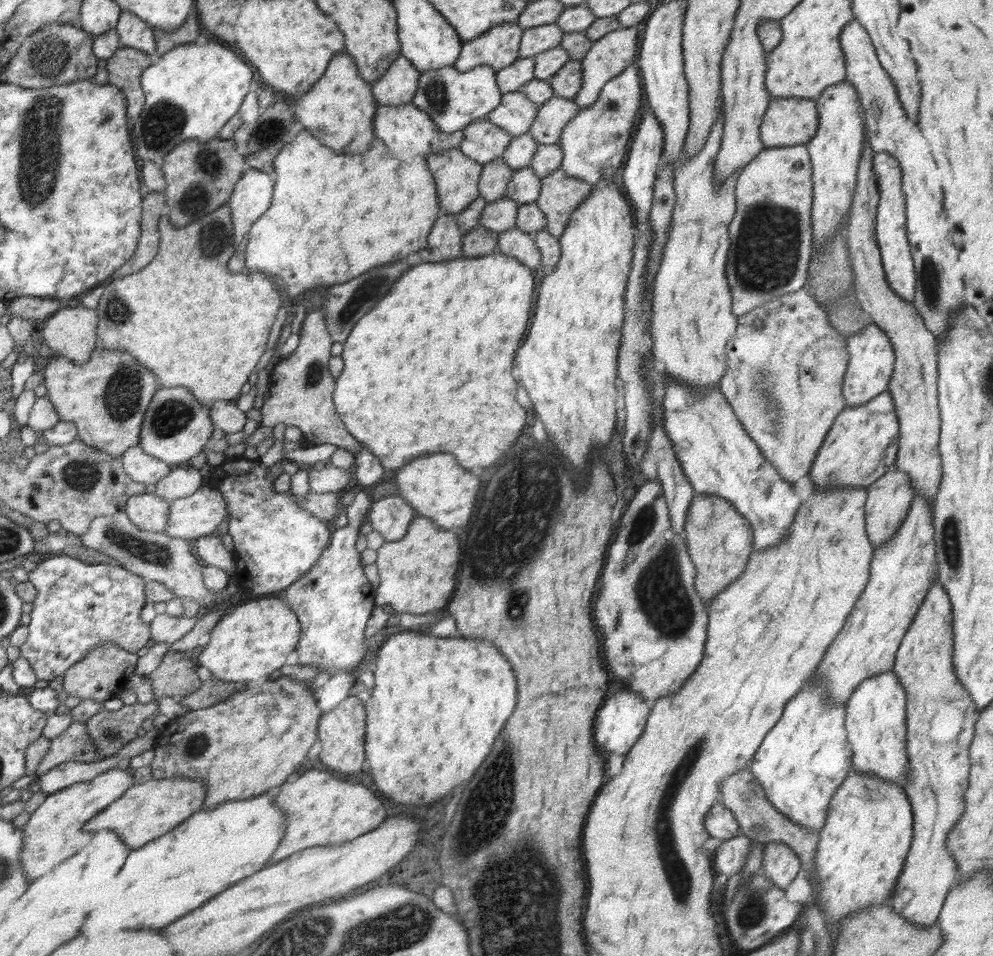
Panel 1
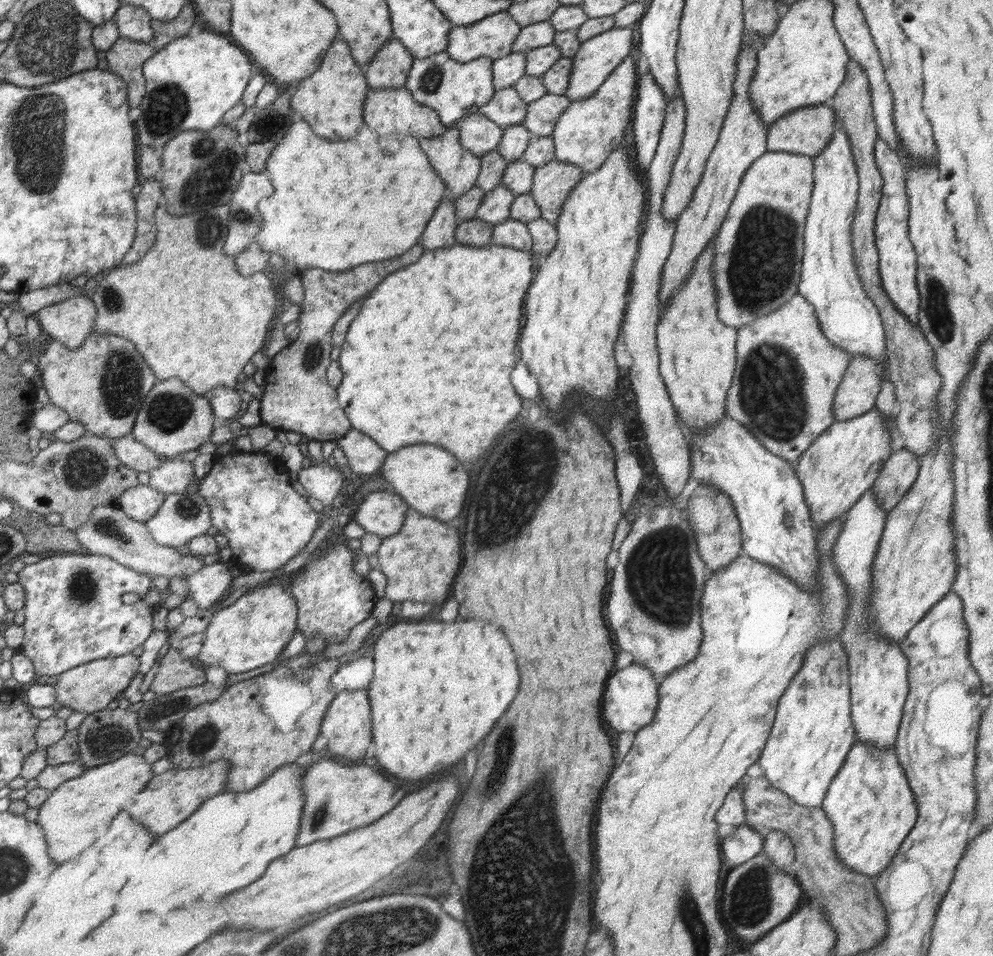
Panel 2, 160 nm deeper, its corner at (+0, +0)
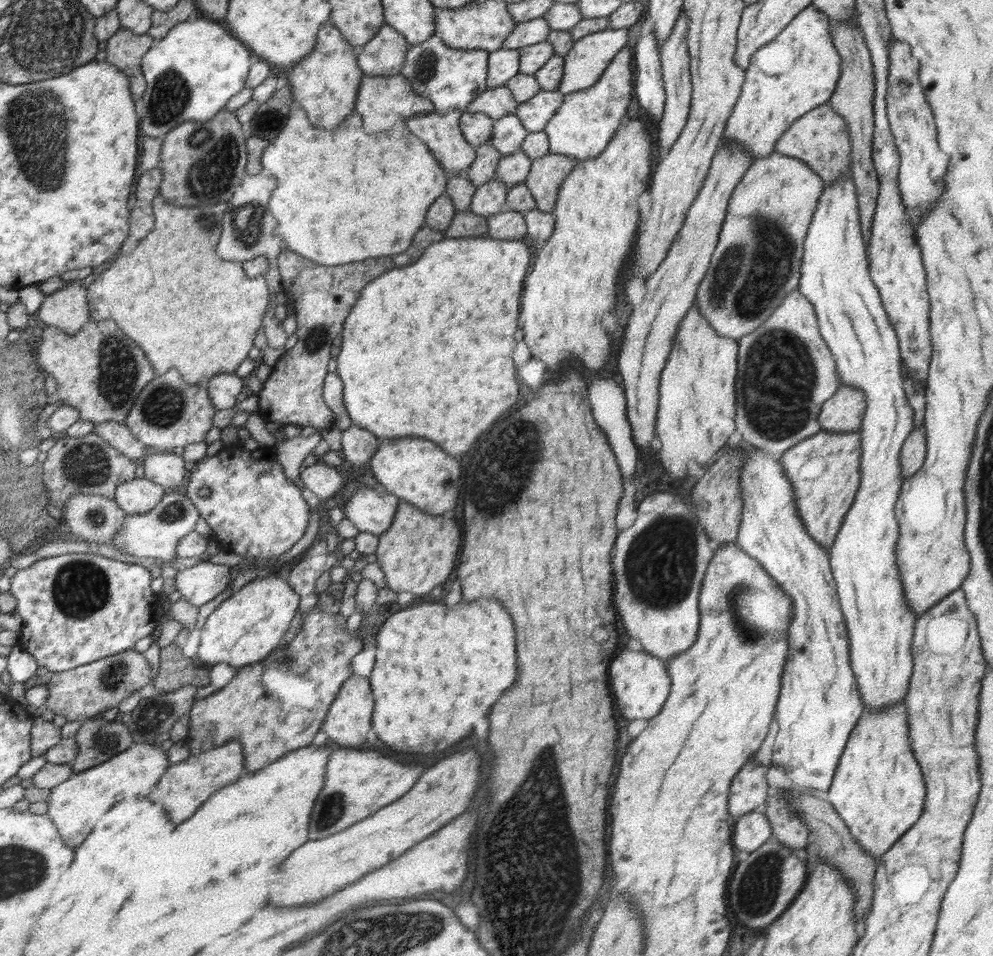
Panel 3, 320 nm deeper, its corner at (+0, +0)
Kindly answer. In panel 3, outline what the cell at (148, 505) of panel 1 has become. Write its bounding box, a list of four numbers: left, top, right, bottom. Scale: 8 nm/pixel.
[117,477,164,515]

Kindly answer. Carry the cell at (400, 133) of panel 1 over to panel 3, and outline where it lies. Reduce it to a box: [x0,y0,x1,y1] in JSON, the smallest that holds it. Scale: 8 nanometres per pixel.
[354,73,434,133]

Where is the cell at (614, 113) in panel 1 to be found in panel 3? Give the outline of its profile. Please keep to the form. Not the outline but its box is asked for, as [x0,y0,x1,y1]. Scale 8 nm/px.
[543,47,632,161]

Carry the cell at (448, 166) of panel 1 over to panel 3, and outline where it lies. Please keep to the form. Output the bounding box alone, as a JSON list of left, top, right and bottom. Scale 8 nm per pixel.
[407,109,477,175]

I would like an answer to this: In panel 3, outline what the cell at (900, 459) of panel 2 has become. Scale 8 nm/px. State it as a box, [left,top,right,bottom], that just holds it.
[899,426,927,480]

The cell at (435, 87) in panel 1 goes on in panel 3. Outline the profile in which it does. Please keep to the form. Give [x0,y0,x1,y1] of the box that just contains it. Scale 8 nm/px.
[399,34,489,114]

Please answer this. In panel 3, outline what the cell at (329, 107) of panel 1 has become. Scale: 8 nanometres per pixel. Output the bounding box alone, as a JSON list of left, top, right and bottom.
[286,22,362,130]

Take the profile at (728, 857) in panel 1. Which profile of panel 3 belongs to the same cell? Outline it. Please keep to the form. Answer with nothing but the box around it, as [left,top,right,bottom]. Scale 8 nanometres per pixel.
[732,812,772,855]

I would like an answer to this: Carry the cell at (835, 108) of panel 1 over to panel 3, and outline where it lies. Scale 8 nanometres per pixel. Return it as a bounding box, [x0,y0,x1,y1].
[798,171,916,711]

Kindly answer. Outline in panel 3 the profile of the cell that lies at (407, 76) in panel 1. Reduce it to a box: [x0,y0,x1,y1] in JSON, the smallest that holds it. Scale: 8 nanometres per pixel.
[358,25,409,76]

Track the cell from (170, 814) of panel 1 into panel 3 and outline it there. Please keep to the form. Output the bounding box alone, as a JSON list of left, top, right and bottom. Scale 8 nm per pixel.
[142,742,245,824]

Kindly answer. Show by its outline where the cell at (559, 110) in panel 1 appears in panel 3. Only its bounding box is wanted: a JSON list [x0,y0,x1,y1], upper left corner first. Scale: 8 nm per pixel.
[515,88,562,133]

